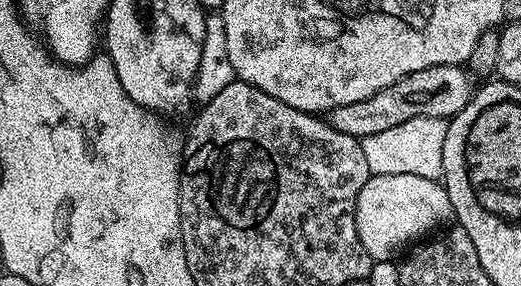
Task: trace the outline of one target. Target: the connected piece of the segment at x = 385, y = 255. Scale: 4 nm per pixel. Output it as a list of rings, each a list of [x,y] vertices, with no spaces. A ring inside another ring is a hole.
[[[373,174],[364,187],[360,187],[360,195],[356,199],[356,231],[371,262],[397,258],[397,253],[405,245],[413,246],[421,233],[433,234],[433,229],[441,221],[453,217],[454,208],[448,199],[445,184],[441,180],[424,179],[420,175]]]

